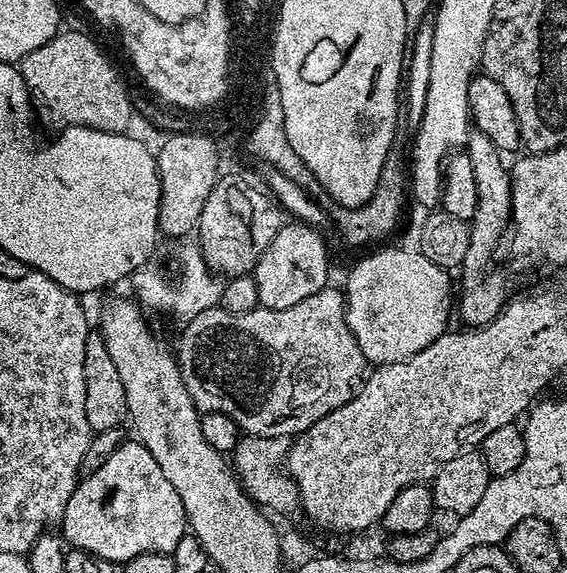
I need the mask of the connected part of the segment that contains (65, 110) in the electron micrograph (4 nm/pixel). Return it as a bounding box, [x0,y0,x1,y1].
[20,31,134,134]

